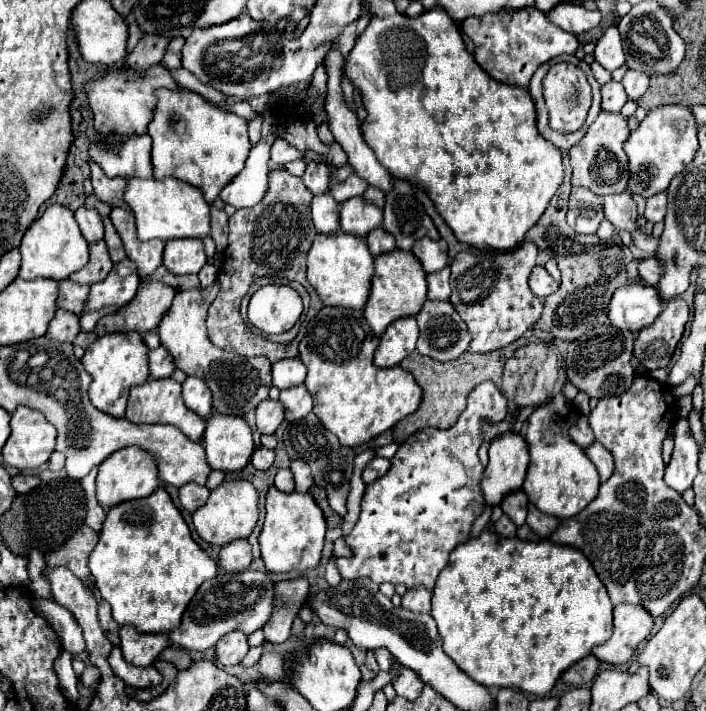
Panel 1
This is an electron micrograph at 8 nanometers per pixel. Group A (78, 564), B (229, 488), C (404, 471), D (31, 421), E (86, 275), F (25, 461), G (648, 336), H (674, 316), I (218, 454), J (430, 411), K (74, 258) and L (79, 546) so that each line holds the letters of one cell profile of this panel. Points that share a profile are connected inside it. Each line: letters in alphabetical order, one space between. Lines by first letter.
A L
B
C
D F
E
G H
I
J
K

